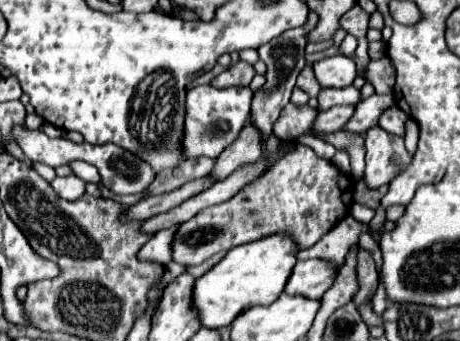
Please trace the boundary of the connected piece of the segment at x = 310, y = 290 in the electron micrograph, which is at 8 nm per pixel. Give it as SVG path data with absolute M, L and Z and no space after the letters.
M309 258L297 262L285 292L321 298L337 278L337 262L323 260L323 258Z

